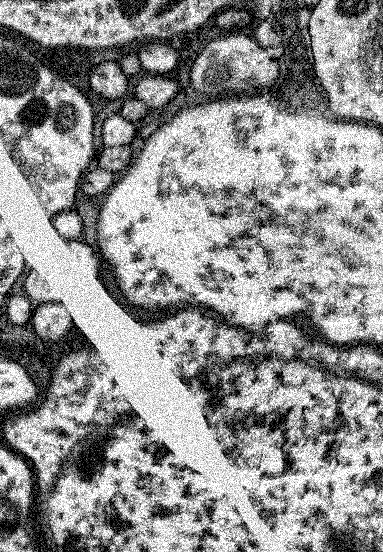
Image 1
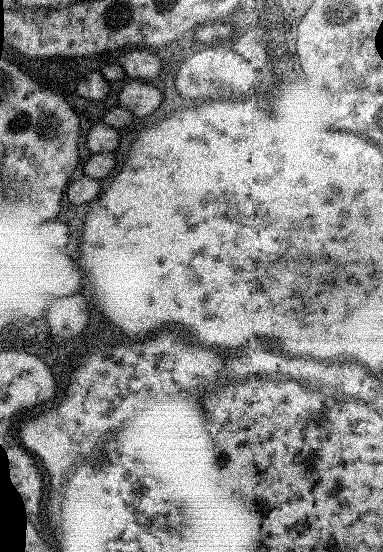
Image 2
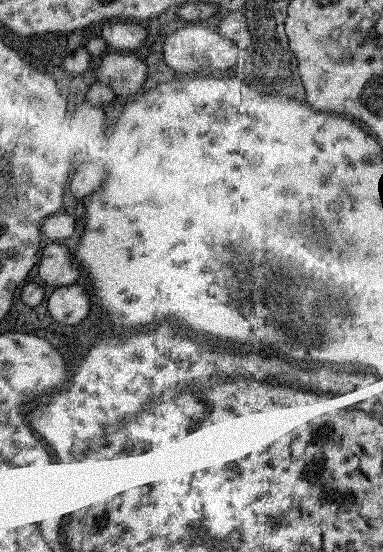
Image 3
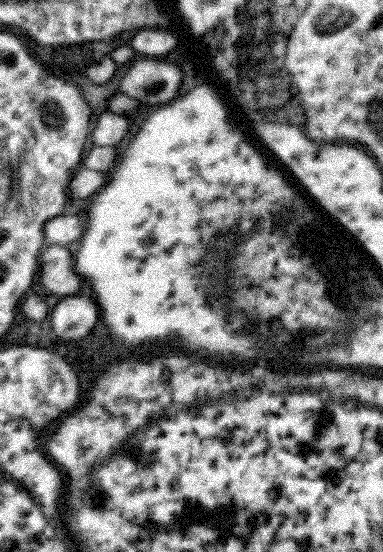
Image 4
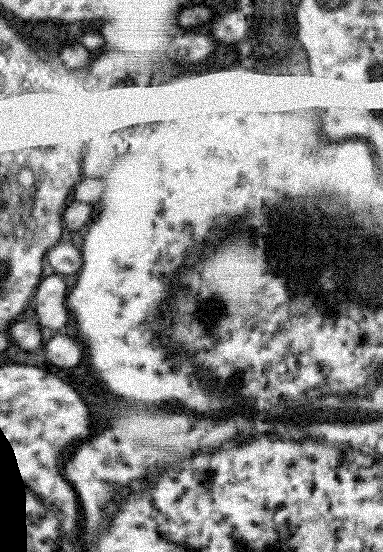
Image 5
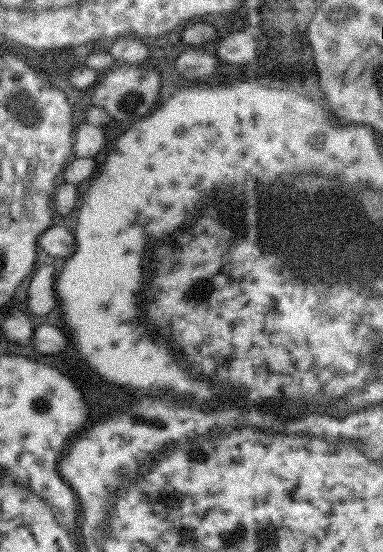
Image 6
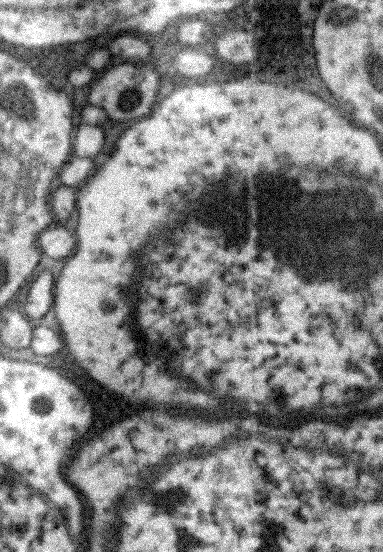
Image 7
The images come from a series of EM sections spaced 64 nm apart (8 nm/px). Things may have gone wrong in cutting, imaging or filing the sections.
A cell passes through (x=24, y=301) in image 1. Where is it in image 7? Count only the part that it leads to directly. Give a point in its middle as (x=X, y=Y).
(x=15, y=330)

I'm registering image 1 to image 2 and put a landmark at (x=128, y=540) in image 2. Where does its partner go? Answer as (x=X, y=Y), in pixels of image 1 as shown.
(x=114, y=550)

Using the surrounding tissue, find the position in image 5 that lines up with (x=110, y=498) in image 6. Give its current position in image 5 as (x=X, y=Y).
(x=118, y=513)

